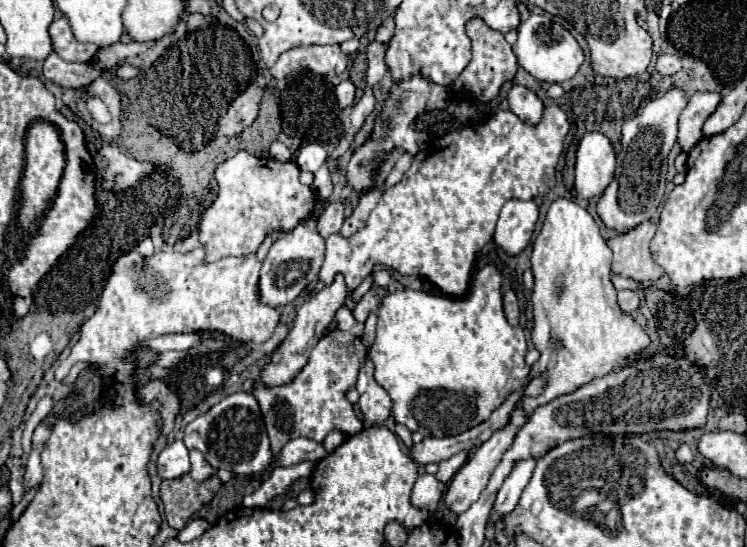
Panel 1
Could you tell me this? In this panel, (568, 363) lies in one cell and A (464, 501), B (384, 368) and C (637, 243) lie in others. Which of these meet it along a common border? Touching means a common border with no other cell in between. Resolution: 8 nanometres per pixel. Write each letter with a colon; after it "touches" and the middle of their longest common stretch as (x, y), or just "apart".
A: touches (506, 422)
B: touches (484, 420)
C: touches (611, 257)

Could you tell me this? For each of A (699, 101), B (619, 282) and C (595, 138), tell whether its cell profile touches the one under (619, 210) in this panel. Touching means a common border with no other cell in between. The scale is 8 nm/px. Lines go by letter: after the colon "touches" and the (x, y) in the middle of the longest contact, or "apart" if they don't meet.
A: touches (679, 118)
B: apart
C: touches (613, 175)

